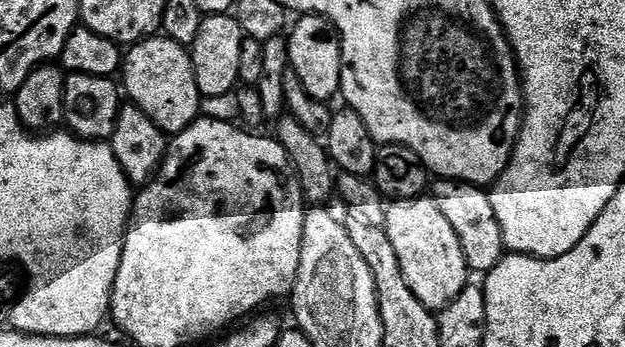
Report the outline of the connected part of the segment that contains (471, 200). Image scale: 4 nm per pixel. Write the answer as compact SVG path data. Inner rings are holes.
M438 177L432 183L432 198L440 213L444 213L448 225L452 225L456 232L456 241L460 241L460 249L464 249L467 268L471 272L489 273L502 260L506 251L504 233L500 229L500 221L496 221L489 190L477 183L462 183L458 179Z

